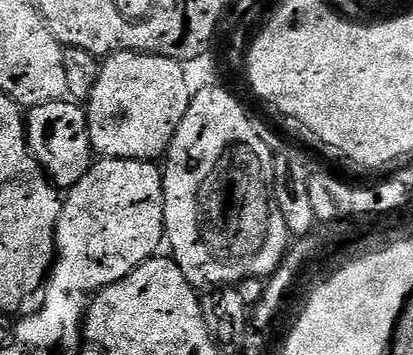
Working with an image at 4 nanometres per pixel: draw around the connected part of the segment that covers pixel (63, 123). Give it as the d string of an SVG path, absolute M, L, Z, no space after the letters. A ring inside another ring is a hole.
M74 100L40 104L29 107L25 120L30 150L34 159L42 165L46 177L59 188L75 186L92 165L90 125L85 109Z

